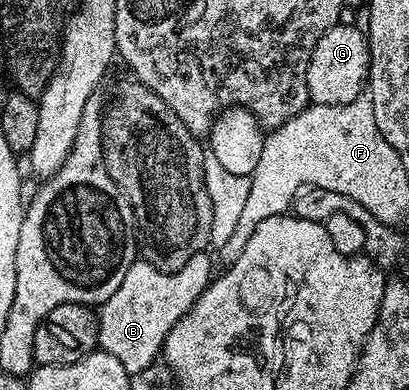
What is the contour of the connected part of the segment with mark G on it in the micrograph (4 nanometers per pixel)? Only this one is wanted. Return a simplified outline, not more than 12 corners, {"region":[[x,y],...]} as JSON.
{"region":[[333,26],[313,47],[307,86],[317,105],[364,92],[367,34]]}

